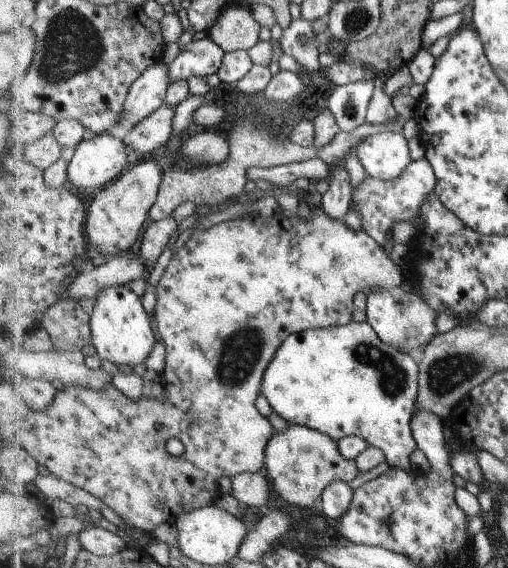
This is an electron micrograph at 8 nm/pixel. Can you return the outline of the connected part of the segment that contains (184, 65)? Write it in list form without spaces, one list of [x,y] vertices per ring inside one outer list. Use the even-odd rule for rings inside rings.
[[[210,34],[192,41],[181,49],[179,56],[170,64],[173,84],[190,77],[218,74],[226,54],[225,49]]]

